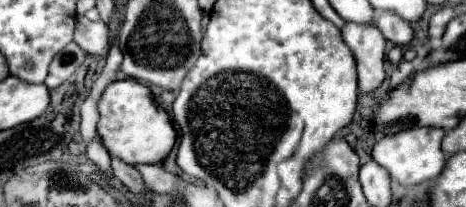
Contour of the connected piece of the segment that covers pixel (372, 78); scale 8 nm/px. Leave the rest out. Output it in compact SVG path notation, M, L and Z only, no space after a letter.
M351 22L341 32L357 62L359 92L375 92L385 80L385 38L377 26L357 26Z

